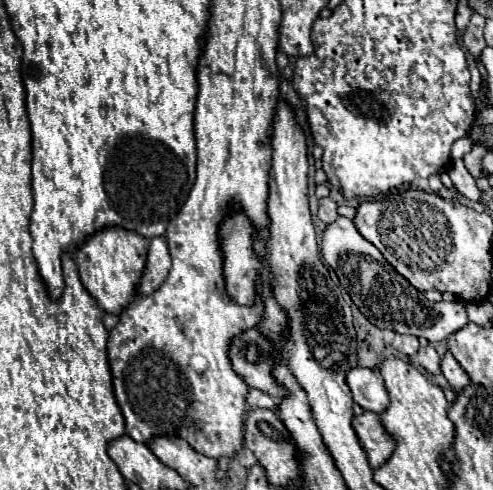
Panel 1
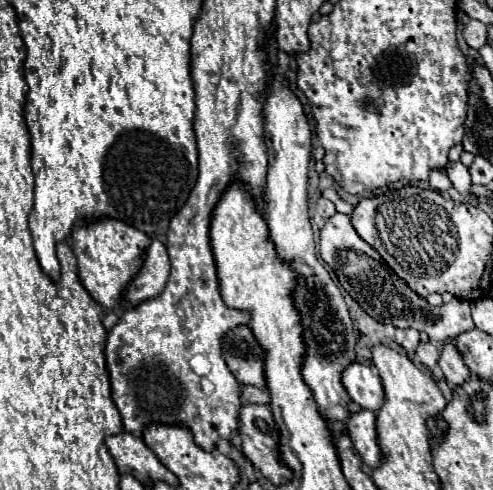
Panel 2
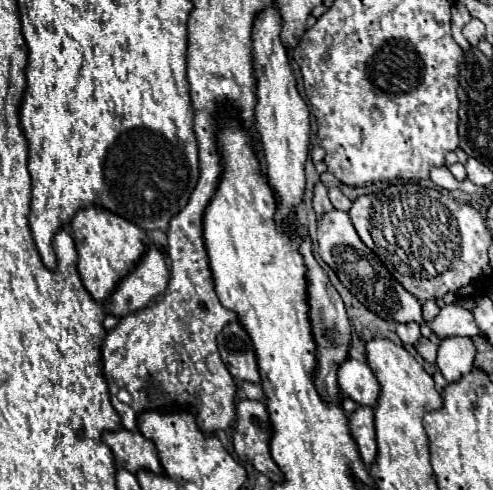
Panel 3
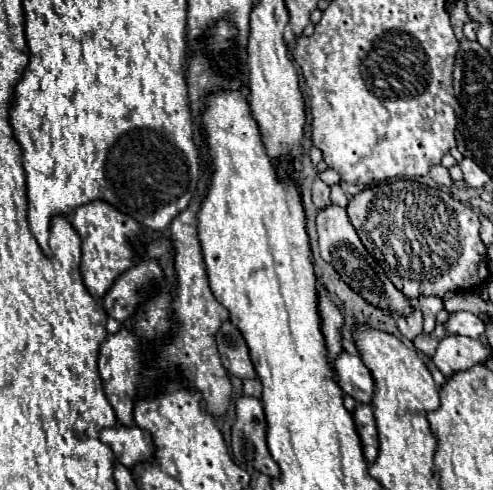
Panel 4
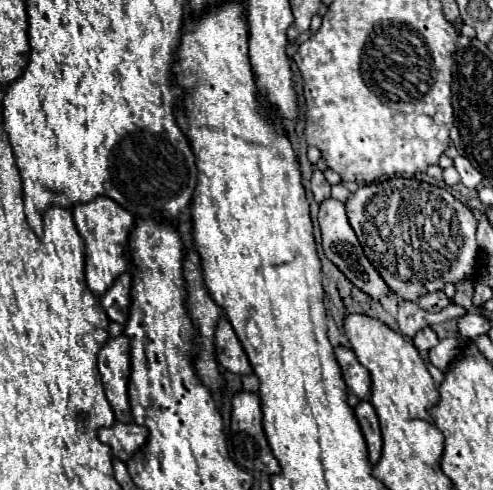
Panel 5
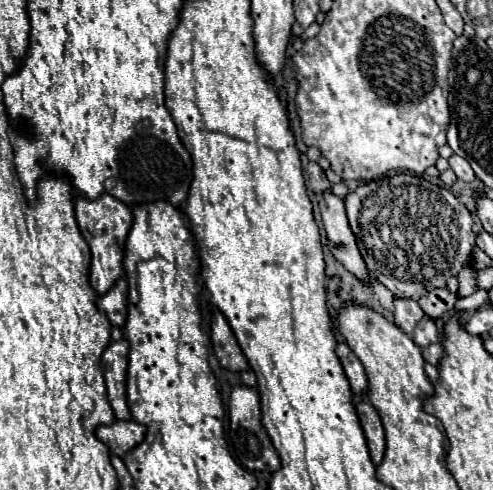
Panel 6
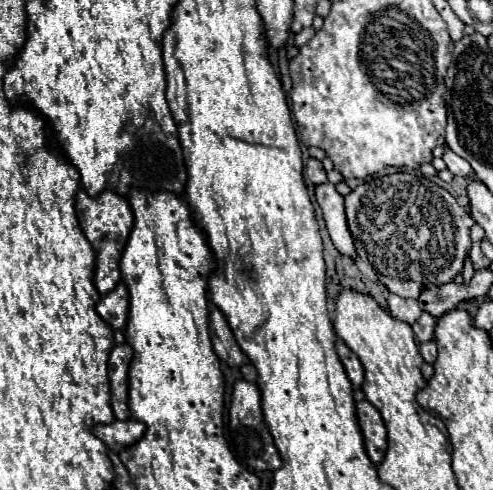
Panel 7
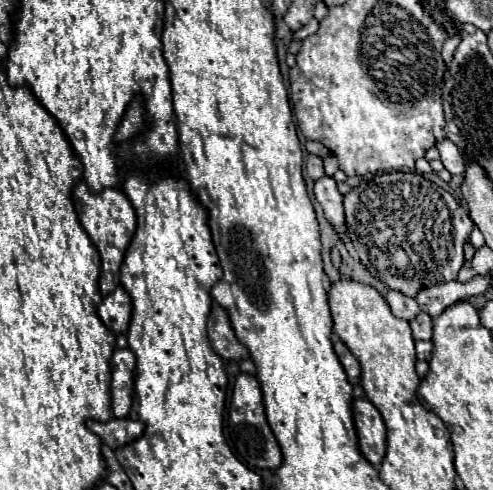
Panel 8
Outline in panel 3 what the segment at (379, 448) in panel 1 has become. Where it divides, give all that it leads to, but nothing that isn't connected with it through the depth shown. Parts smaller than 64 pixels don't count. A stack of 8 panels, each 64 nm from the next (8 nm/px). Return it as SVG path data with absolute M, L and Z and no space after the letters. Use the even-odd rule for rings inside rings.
M360 406L350 418L348 418L350 434L358 446L360 458L366 466L372 466L378 454L376 448L376 432L374 432L374 410Z

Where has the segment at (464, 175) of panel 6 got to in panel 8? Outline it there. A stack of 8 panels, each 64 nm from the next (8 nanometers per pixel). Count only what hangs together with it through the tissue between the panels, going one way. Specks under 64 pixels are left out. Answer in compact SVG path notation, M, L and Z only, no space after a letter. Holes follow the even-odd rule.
M446 138L442 140L438 146L438 152L440 152L440 160L444 164L444 168L450 172L450 174L464 174L466 172L466 162L464 158L460 156L458 148Z

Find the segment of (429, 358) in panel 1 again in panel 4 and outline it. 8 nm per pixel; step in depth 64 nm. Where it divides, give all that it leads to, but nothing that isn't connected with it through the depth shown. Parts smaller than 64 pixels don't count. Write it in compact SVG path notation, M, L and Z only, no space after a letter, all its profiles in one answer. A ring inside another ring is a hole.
M420 334L420 336L414 340L414 346L416 346L416 350L420 350L420 352L424 352L426 356L432 358L434 352L436 352L438 340L432 338L432 336L428 336L428 334Z

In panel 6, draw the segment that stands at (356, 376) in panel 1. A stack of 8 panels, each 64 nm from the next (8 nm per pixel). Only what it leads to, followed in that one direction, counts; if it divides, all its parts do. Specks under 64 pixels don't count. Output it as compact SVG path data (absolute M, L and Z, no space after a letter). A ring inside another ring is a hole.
M338 344L336 346L336 354L342 362L342 368L346 372L346 378L350 382L350 388L352 392L356 394L364 394L366 388L368 388L368 378L366 378L366 372L364 372L364 366L360 364L360 360L356 358L356 354L346 346L346 344Z

